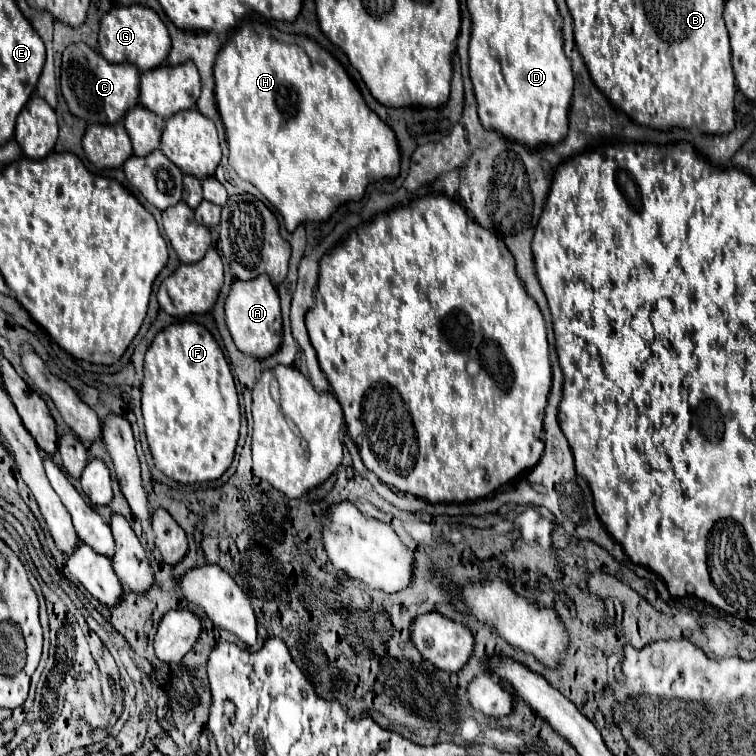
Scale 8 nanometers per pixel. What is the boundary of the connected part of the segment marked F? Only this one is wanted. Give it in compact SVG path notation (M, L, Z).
M180 322L156 334L144 360L142 414L154 464L168 478L182 484L194 484L216 480L228 470L234 458L240 430L238 394L224 352L202 324Z

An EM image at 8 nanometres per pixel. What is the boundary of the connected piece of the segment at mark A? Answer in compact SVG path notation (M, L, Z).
M258 276L254 280L242 282L234 280L224 304L226 324L232 334L232 340L238 350L258 360L268 358L280 348L282 342L282 312L280 312L280 298L276 288L272 286L270 278Z

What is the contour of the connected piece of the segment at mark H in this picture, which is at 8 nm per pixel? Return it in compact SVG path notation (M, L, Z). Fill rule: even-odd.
M252 20L242 22L218 54L214 88L228 136L230 166L274 204L290 232L302 222L328 220L342 202L360 200L370 182L398 176L400 152L392 128L368 108L340 60L308 36L284 34Z

